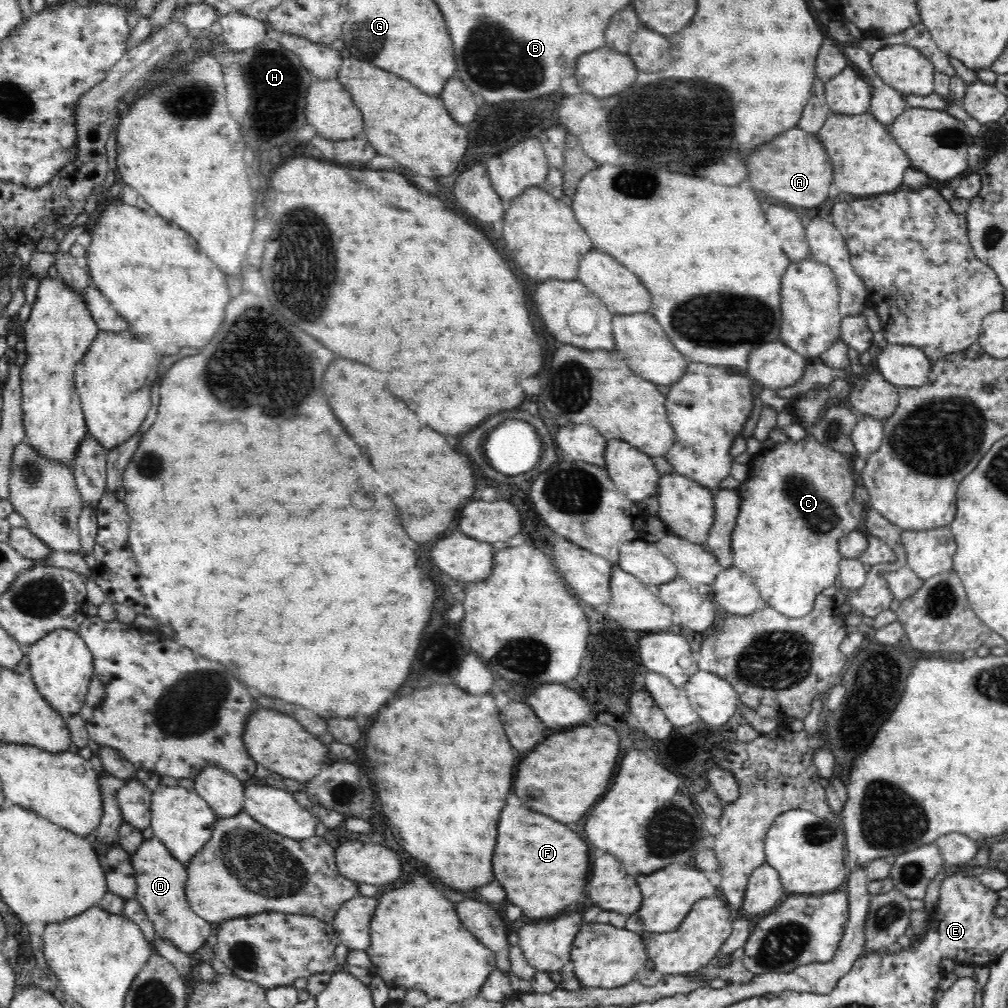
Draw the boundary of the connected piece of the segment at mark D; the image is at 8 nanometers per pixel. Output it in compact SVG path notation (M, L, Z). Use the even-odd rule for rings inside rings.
M156 837L144 839L131 854L131 863L136 875L134 898L144 907L148 918L153 922L158 938L166 938L180 952L187 956L198 951L208 939L212 928L210 923L200 918L185 898L186 873L181 863Z

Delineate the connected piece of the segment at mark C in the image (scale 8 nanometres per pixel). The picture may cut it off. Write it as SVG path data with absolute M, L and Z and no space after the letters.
M810 432L802 440L788 439L776 443L774 448L758 454L750 460L748 480L742 482L736 492L740 494L740 512L731 532L733 566L743 570L751 578L763 604L770 605L789 617L800 617L811 611L813 600L821 591L836 586L840 559L839 542L854 531L867 506L854 503L856 480L850 470L852 458L827 448Z

